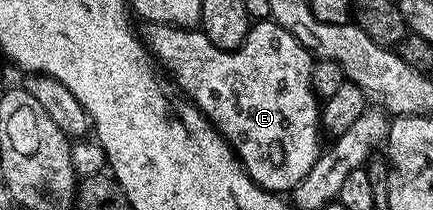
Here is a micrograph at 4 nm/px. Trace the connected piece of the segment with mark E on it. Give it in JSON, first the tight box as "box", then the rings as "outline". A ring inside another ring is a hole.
{"box":[138,21,322,193],"outline":[[[271,21],[253,22],[244,43],[235,51],[218,49],[199,29],[144,23],[138,34],[157,64],[165,72],[176,74],[174,82],[177,88],[223,135],[248,176],[262,189],[273,193],[291,193],[302,177],[310,173],[322,150],[322,103],[312,85],[314,57],[293,35],[286,33],[286,29]]]}

